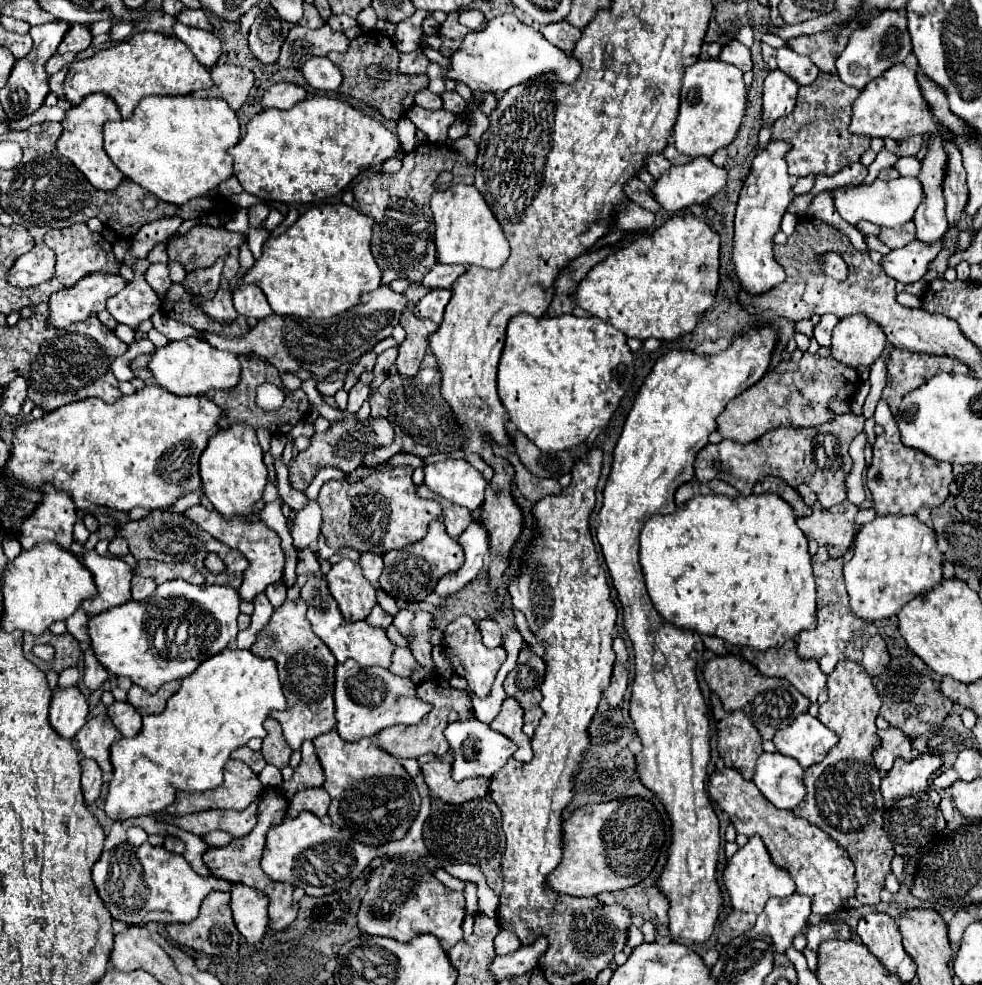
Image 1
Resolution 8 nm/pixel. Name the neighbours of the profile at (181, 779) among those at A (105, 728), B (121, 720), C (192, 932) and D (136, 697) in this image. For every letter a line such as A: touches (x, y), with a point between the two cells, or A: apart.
A: touches (110, 755)
B: touches (139, 731)
C: apart
D: touches (166, 702)

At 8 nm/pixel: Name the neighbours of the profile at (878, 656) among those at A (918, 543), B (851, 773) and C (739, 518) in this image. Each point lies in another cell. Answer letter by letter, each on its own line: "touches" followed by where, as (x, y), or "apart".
A: touches (848, 595)
B: touches (855, 662)
C: touches (816, 599)

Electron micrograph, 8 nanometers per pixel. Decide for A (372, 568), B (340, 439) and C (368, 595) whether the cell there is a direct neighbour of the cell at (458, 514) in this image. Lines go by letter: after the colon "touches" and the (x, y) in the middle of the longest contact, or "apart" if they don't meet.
A: apart
B: apart
C: apart

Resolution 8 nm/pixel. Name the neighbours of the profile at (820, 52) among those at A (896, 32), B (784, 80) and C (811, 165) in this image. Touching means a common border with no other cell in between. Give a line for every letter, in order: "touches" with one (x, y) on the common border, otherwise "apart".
A: touches (839, 56)
B: apart
C: touches (828, 72)

